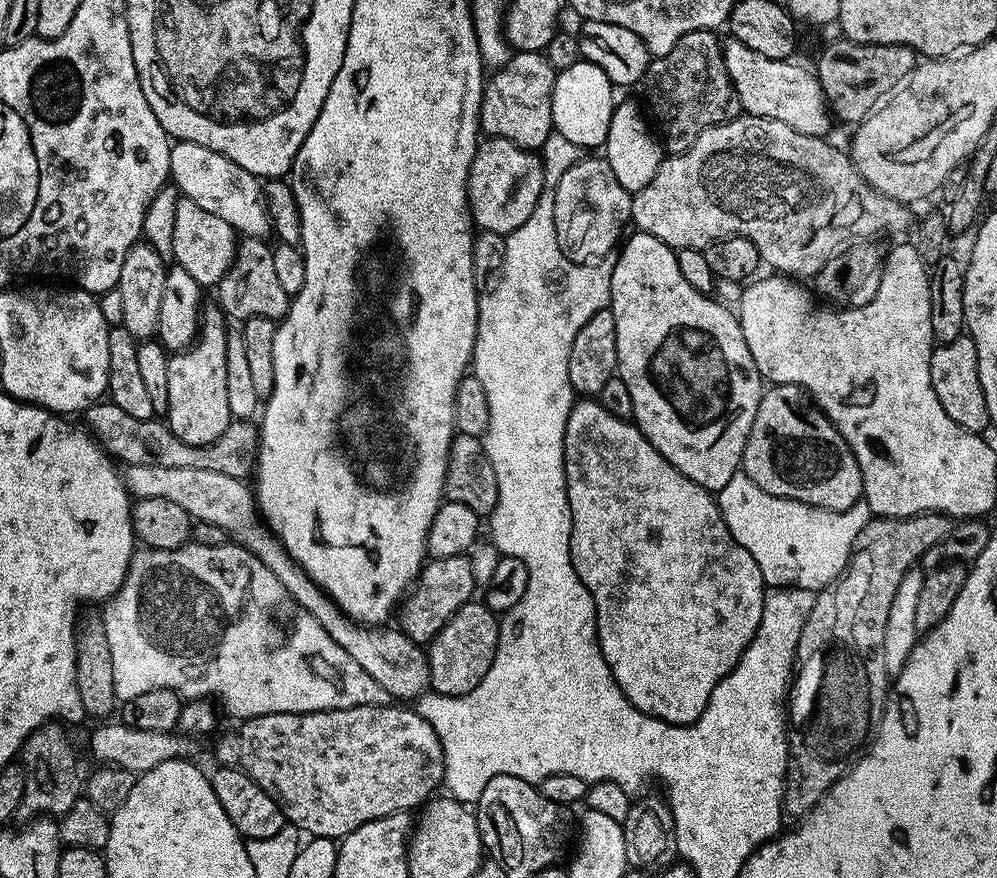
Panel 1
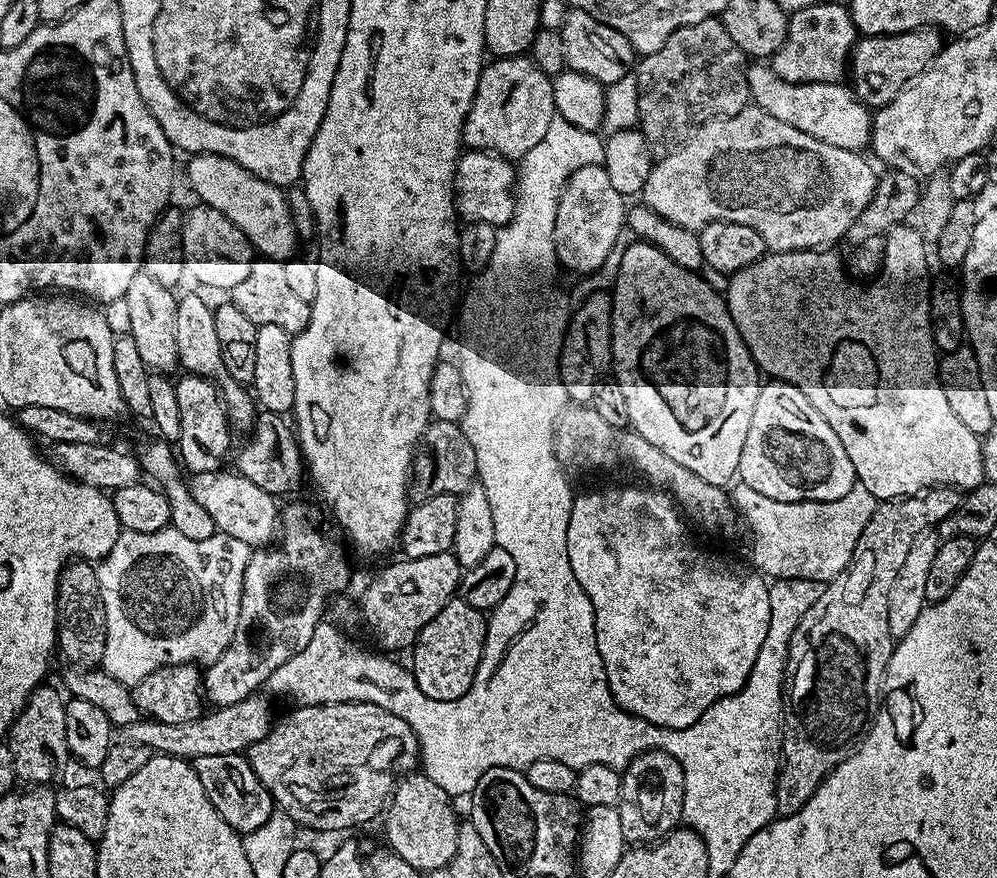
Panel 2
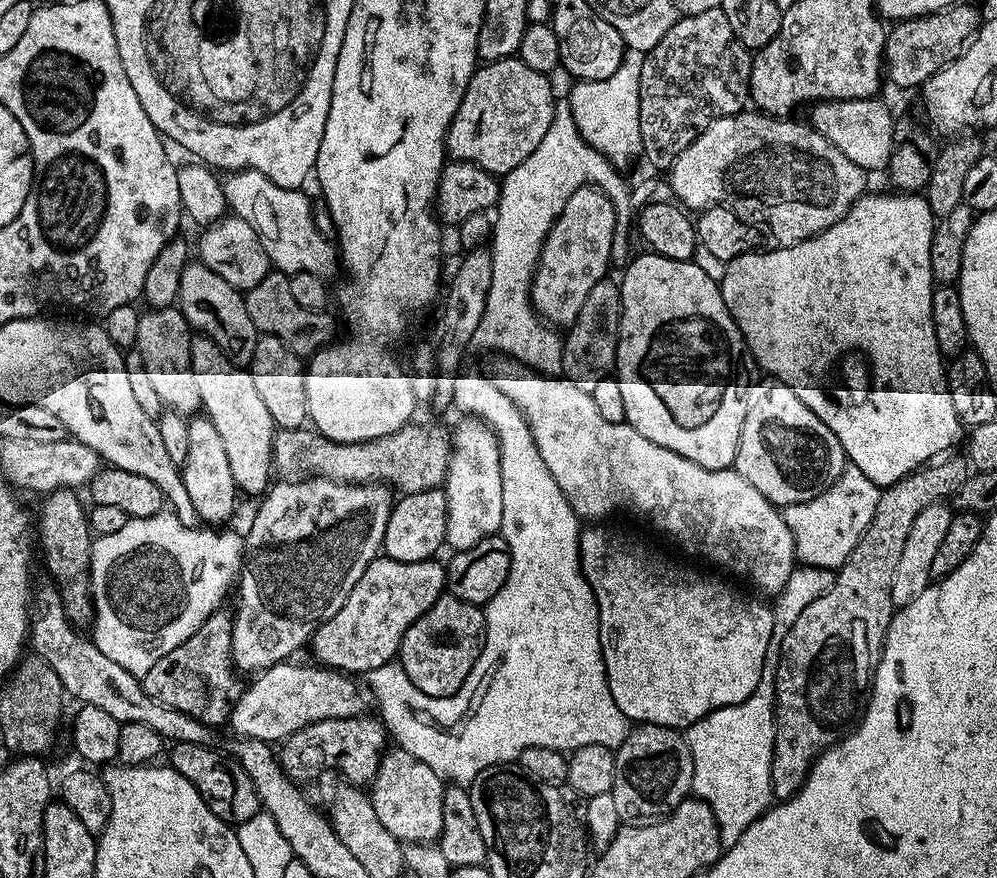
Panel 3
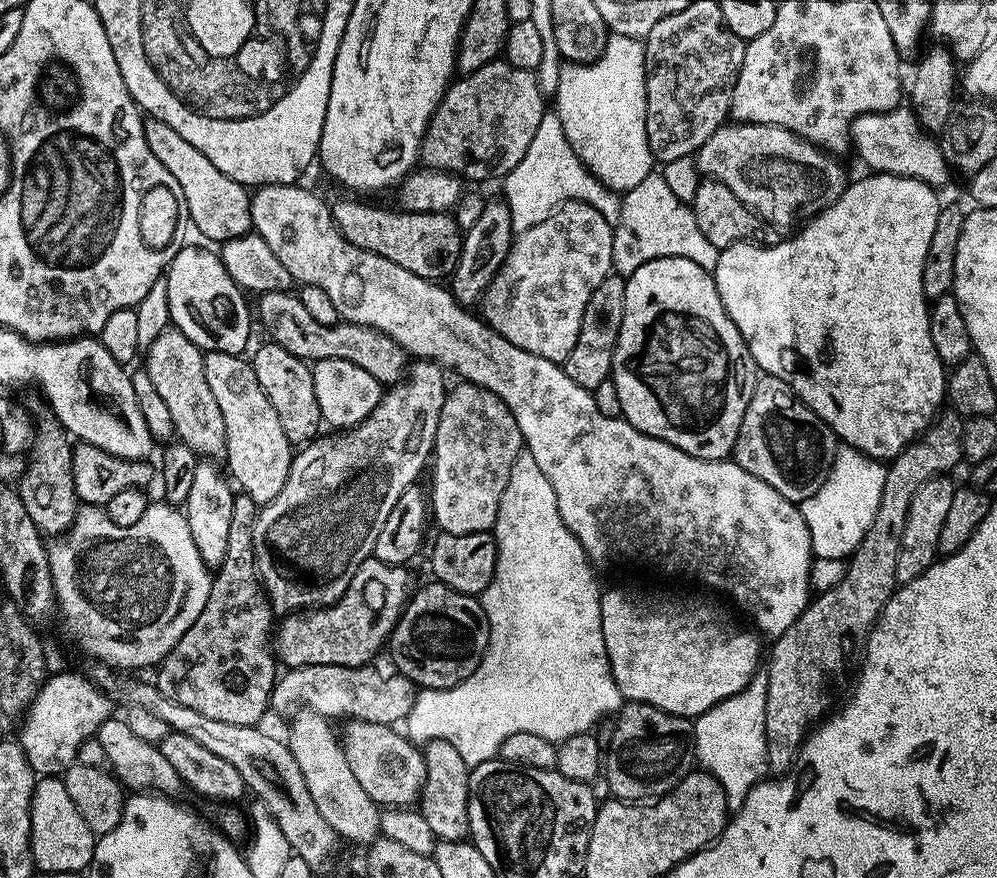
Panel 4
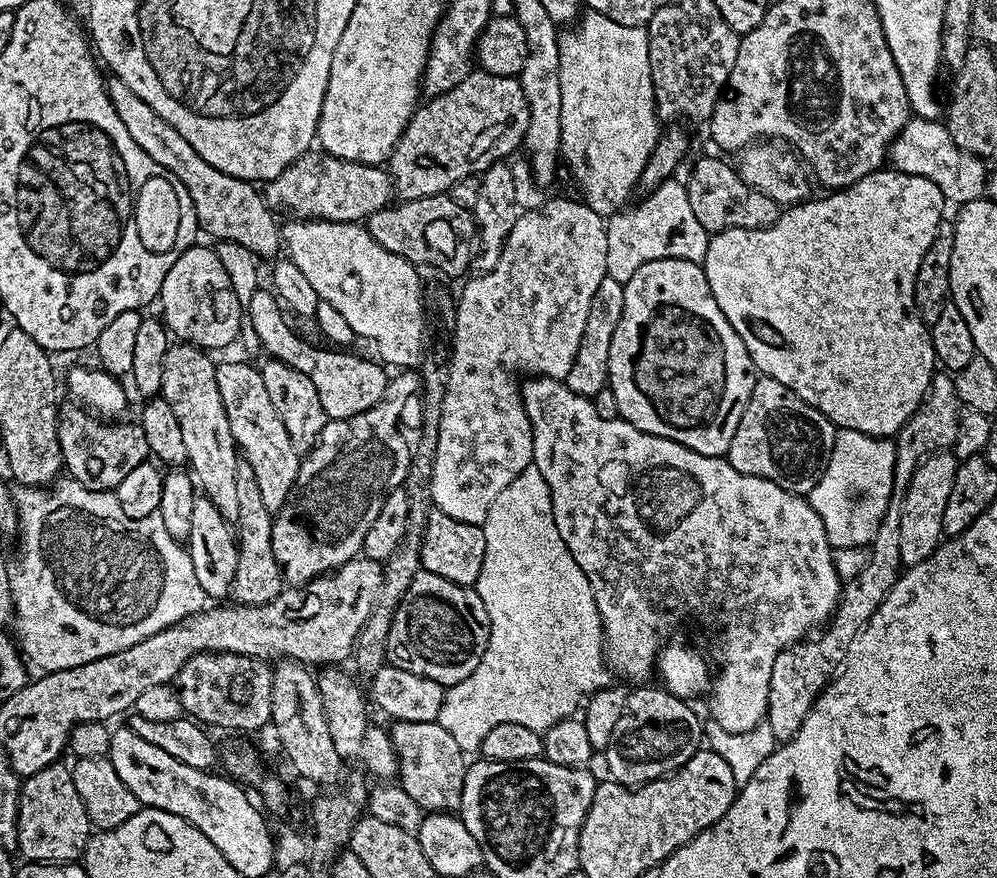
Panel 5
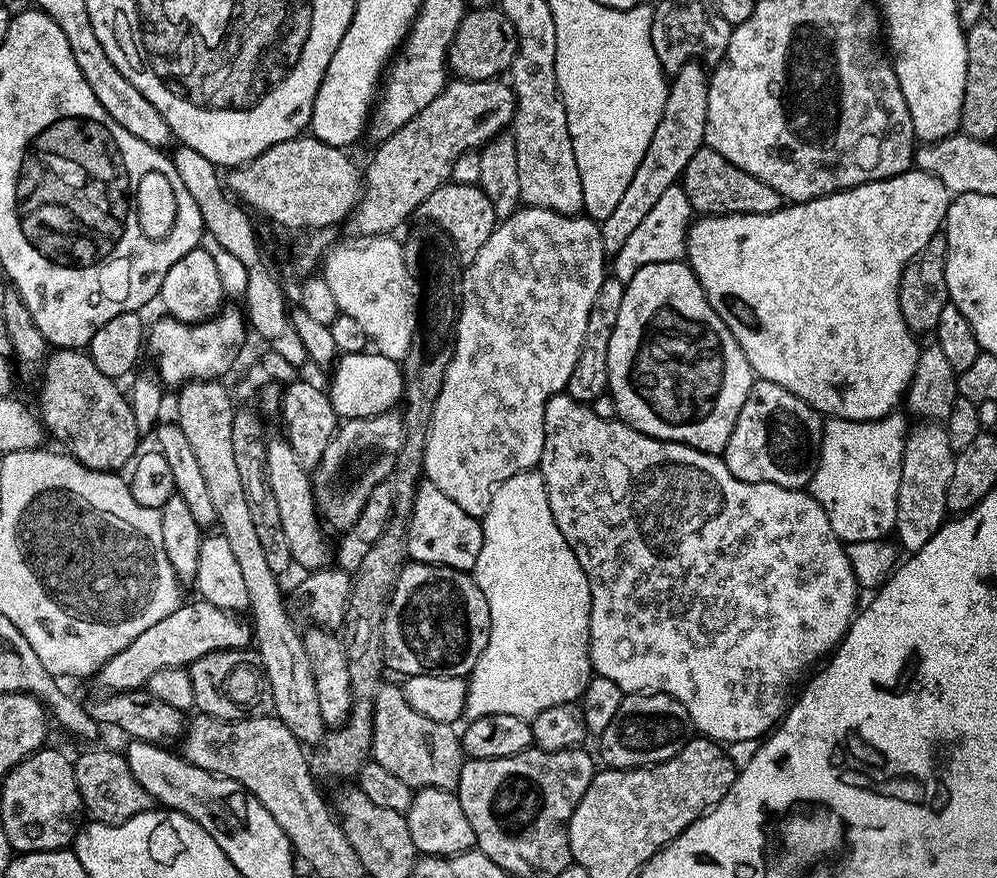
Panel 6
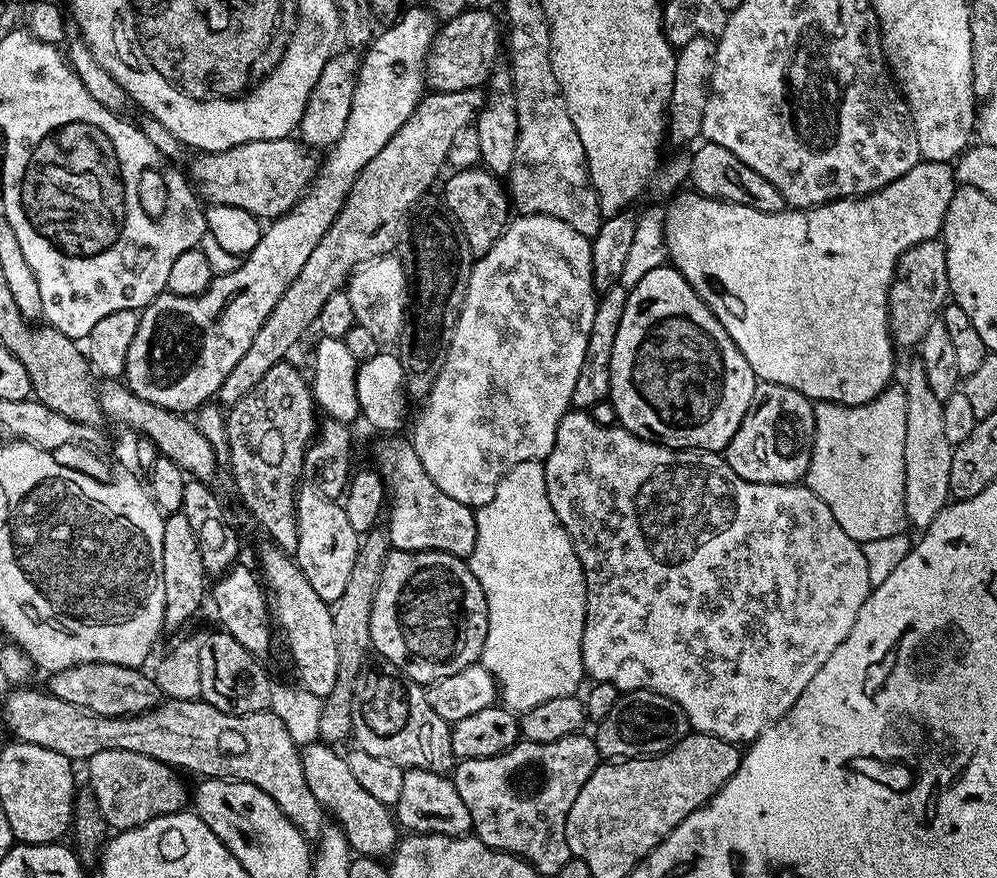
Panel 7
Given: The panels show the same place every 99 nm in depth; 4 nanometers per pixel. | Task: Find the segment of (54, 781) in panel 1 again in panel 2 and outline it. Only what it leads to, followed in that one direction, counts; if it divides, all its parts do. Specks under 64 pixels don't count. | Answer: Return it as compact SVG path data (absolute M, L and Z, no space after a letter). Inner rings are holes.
M43 684L32 692L16 720L8 729L5 744L14 761L17 779L24 784L44 786L70 760L70 714L59 692Z

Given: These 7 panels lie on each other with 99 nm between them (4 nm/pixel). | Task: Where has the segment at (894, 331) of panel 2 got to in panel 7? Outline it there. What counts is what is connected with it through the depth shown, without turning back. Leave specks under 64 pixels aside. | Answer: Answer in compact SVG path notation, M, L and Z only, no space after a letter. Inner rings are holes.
M921 162L911 168L902 178L890 182L881 192L871 192L868 196L858 196L851 200L834 200L831 204L817 204L815 208L803 210L785 210L783 212L763 212L754 210L745 204L735 204L729 200L715 200L703 196L695 190L687 190L681 196L666 204L664 213L664 251L671 267L678 268L682 278L700 295L702 302L722 322L726 334L738 346L738 350L750 362L757 381L774 382L790 390L800 390L806 399L819 402L825 400L831 404L858 406L870 402L882 390L893 383L892 371L896 368L896 356L892 335L888 330L888 287L895 275L896 262L900 253L910 250L919 239L934 240L941 235L946 210L955 194L958 181L951 163L930 164ZM904 220L920 220L920 233L908 228L904 232Z

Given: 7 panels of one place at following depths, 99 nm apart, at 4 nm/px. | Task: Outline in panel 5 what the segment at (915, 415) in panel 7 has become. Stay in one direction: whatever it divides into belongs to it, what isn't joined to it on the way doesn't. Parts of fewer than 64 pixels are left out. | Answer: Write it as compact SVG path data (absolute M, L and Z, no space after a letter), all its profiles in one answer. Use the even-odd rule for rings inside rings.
M945 450L928 456L914 470L910 482L904 491L902 498L902 514L898 522L898 550L900 551L900 563L911 566L930 558L934 550L940 547L944 531L942 530L942 514L946 514L946 502L950 502L950 489L954 486L954 474L956 473L957 459L951 451Z

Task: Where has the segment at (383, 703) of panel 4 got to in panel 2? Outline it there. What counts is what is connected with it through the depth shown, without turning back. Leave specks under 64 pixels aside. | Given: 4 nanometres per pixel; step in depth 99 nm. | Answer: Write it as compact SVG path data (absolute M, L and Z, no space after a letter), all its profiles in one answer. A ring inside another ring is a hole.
M263 695L248 696L242 702L225 708L213 707L196 720L186 722L158 722L151 718L135 720L127 725L126 736L133 744L141 744L149 753L162 756L179 756L181 760L193 761L210 754L243 753L272 729L272 708L263 700Z

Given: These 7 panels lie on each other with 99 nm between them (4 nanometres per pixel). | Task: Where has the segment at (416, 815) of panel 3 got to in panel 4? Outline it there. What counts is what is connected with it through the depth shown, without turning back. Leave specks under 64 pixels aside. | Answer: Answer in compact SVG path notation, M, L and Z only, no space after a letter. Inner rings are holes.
M350 720L343 726L342 743L346 762L350 762L350 771L362 785L362 790L370 794L372 801L378 806L390 808L415 805L419 801L420 787L426 778L423 751L403 731L390 724Z

